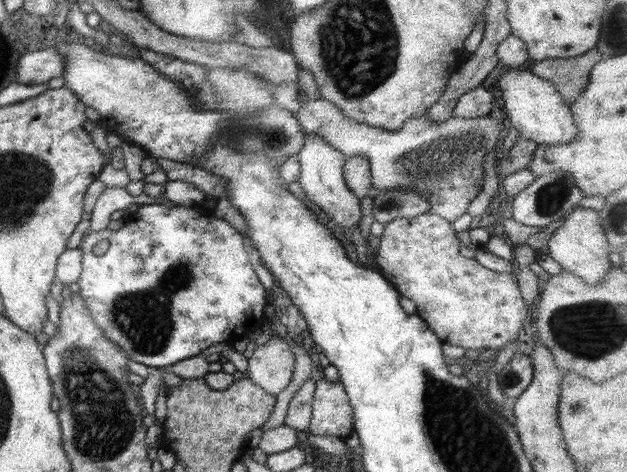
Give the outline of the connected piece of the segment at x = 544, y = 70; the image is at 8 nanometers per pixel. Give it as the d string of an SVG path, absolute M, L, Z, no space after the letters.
M592 48L573 58L537 61L532 73L552 82L563 100L571 104L587 86L593 66L601 60L601 54Z

